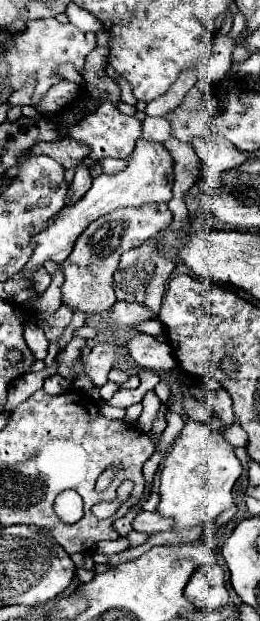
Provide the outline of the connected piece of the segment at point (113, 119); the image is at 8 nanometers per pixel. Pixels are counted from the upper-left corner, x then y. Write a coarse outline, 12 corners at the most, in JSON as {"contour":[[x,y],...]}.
{"contour":[[103,102],[63,132],[91,158],[129,158],[141,122]]}

